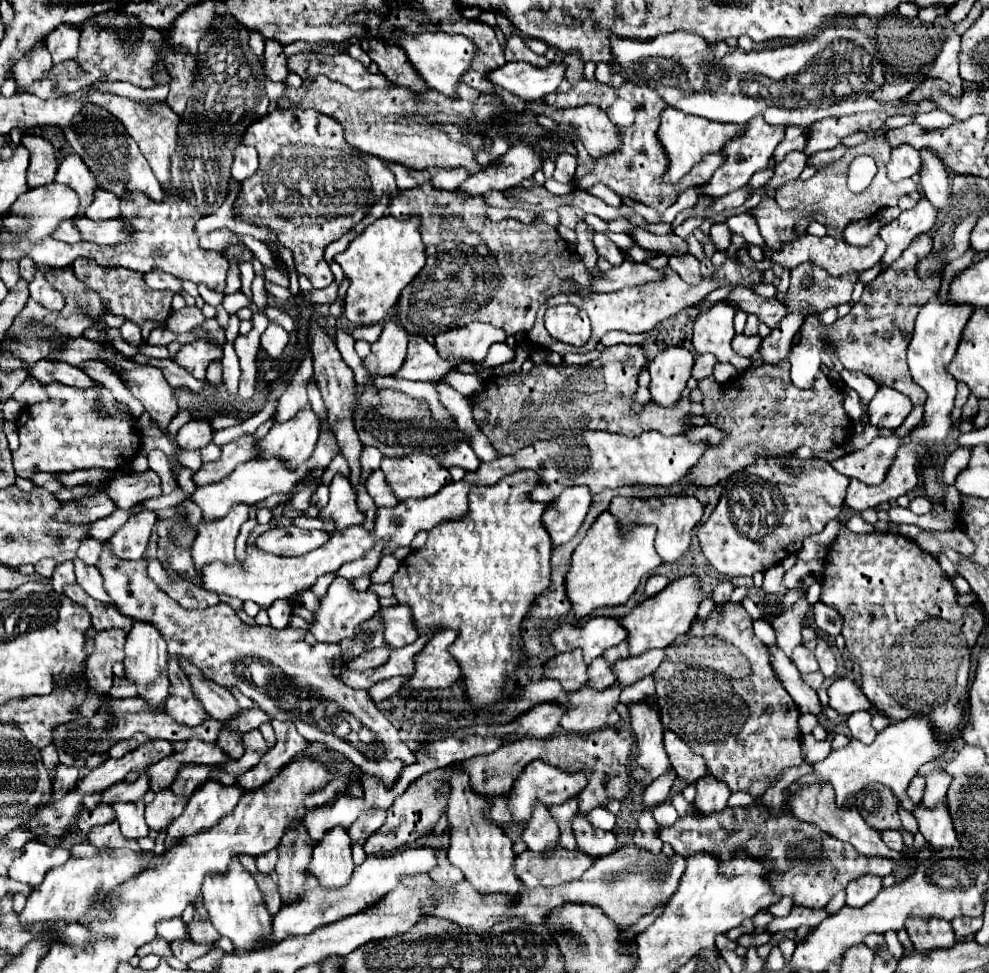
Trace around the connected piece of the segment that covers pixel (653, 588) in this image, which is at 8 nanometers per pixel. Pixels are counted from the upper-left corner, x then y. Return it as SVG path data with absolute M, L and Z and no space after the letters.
M650 576L648 582L646 582L646 590L644 590L644 594L646 594L646 596L660 594L666 586L668 586L668 578L666 578L666 576Z

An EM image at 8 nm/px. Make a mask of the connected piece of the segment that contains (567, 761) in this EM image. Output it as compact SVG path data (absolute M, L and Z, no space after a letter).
M606 728L606 730L592 732L592 734L584 734L584 736L578 736L578 734L554 734L554 736L548 736L548 738L520 738L516 742L512 742L512 744L504 744L502 748L498 748L492 754L474 756L474 758L466 760L462 764L462 768L470 774L472 788L478 794L506 794L506 792L510 792L514 780L524 770L524 766L528 762L536 760L536 758L546 760L546 764L550 764L554 768L562 768L564 772L586 772L588 784L584 788L584 798L578 798L578 808L580 808L582 814L586 814L586 812L590 812L590 810L594 810L598 806L606 806L606 802L612 800L612 798L624 800L624 798L630 796L630 754L632 754L632 744L634 744L632 732L628 732L624 728Z

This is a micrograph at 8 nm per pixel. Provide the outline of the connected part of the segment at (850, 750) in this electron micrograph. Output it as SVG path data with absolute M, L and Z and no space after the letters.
M964 700L960 704L960 708L964 710L964 718L962 718L962 724L958 726L958 732L954 732L952 738L940 740L938 734L936 734L936 728L930 724L930 720L926 716L922 716L922 718L914 716L914 718L908 718L908 720L902 720L902 722L894 722L886 730L882 730L878 734L878 738L870 746L866 746L866 744L862 744L862 742L852 738L848 742L848 746L844 746L840 750L832 750L826 760L814 764L814 772L812 774L802 776L798 780L798 786L806 784L806 782L828 782L836 790L836 804L842 806L844 800L850 794L856 794L864 786L868 786L872 782L878 782L878 784L888 786L898 796L900 806L904 810L914 812L914 802L906 796L906 788L908 788L910 780L918 774L920 766L940 758L952 746L954 738L958 738L962 734L962 728L966 728L966 724L968 724L970 702Z

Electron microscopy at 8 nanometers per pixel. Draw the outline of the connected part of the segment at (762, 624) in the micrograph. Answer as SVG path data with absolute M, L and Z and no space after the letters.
M754 620L753 630L756 637L769 648L776 645L776 637L771 623L764 620Z

